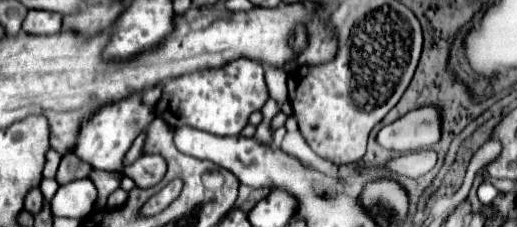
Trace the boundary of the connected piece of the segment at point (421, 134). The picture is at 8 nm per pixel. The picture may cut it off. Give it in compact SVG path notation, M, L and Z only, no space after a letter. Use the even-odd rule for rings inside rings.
M421 107L409 111L405 117L391 125L385 125L377 141L399 153L409 153L417 149L429 149L441 137L441 117L437 107Z

